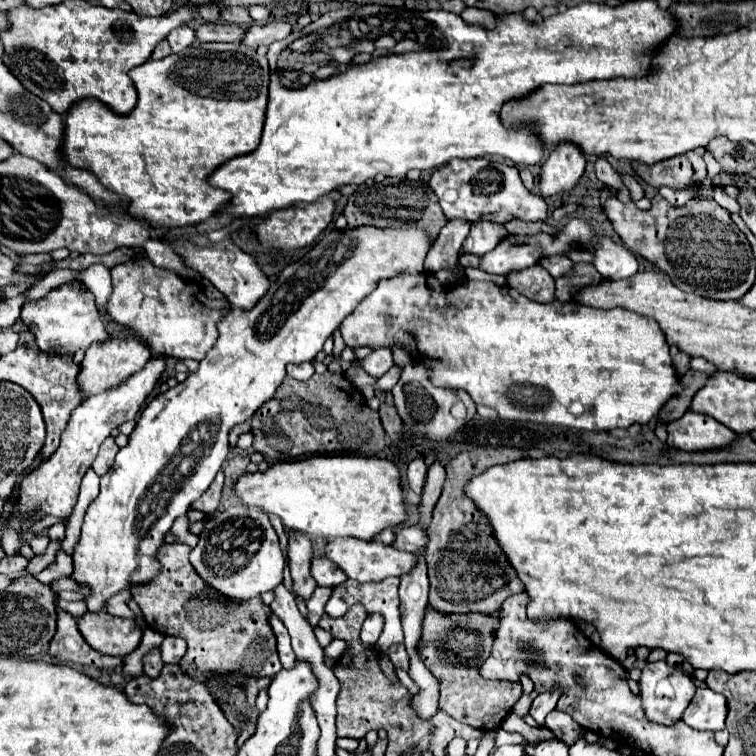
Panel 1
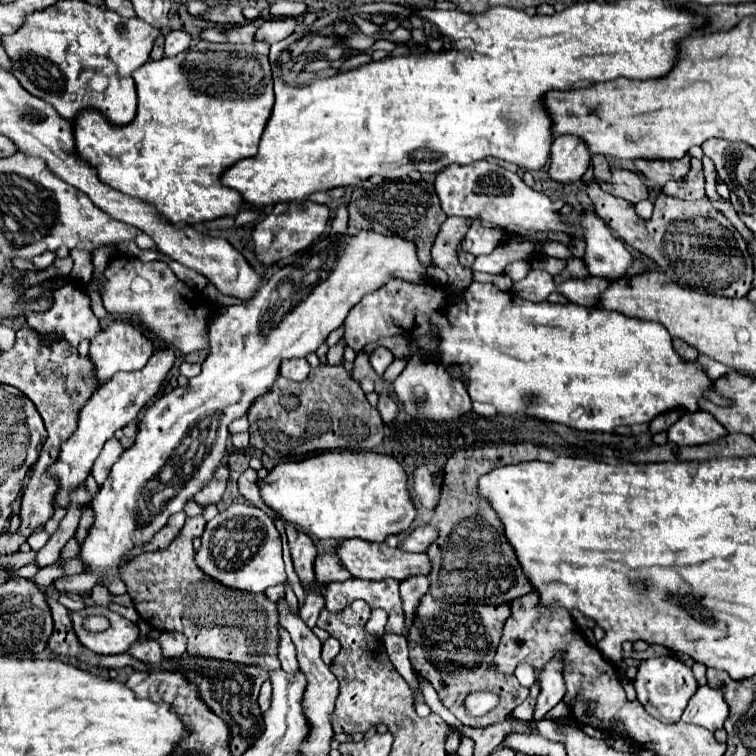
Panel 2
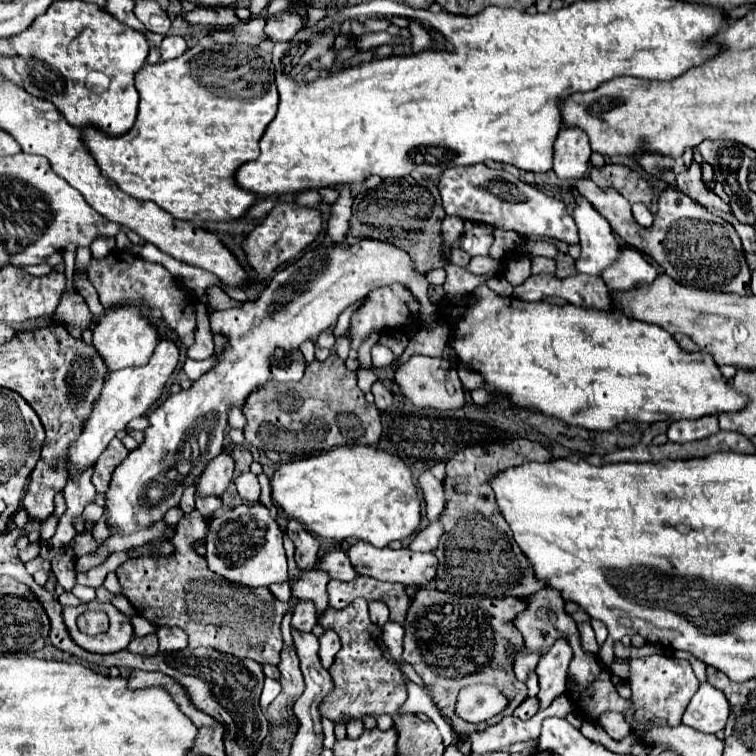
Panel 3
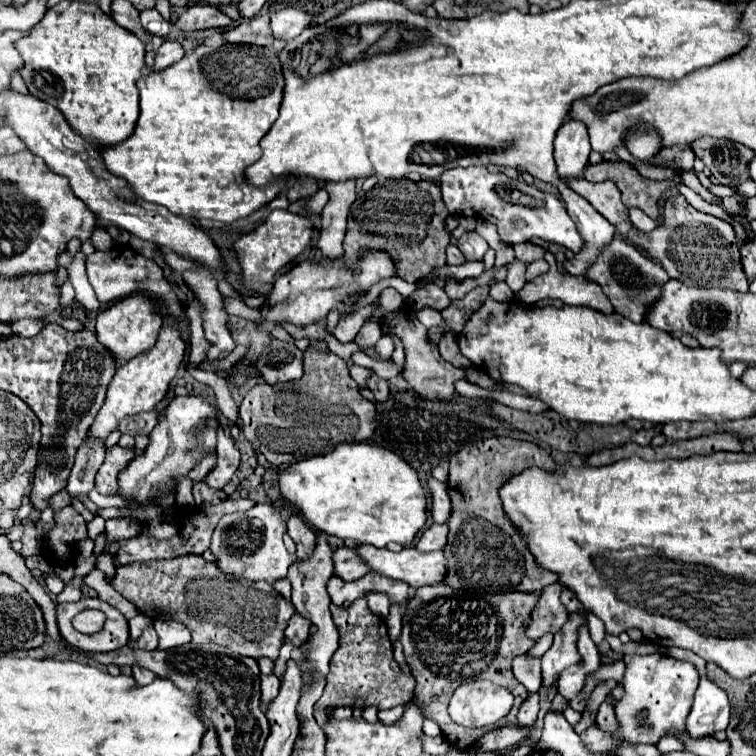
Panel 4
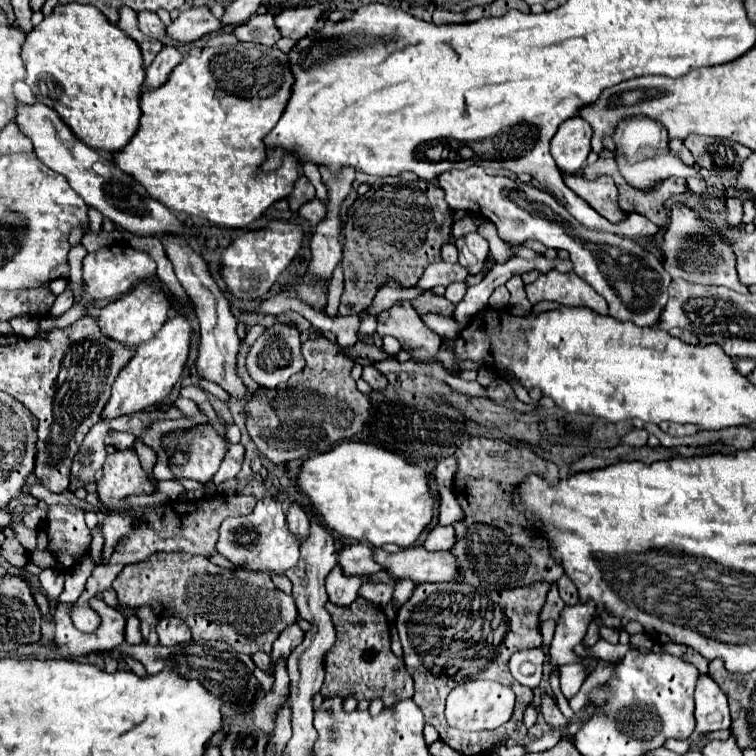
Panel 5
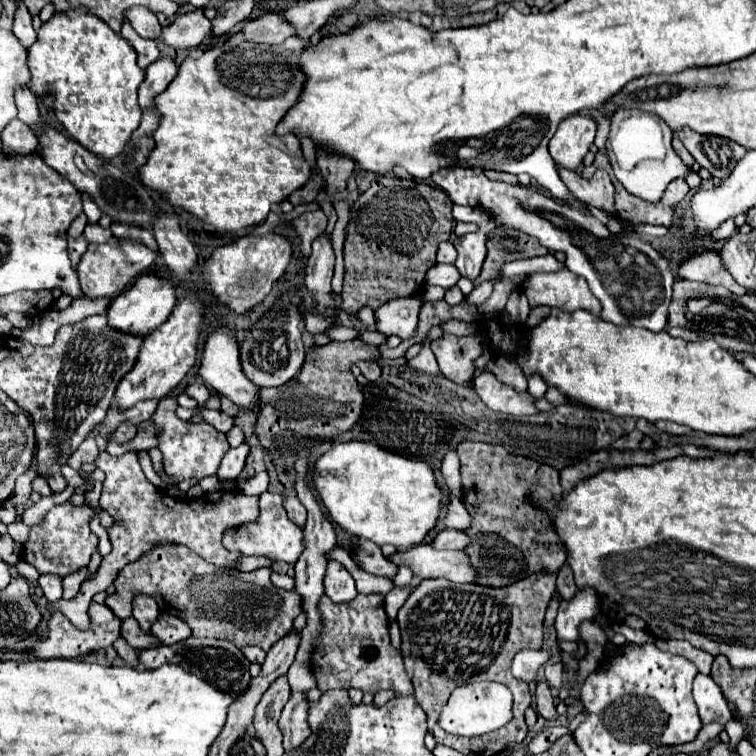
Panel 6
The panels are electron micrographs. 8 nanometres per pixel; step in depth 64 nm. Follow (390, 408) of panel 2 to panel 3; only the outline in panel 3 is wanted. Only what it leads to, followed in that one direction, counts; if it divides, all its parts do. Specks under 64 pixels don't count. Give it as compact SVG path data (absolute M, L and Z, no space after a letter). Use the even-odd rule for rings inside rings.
M376 382L374 386L372 386L372 392L374 392L374 404L376 404L376 408L378 410L382 410L382 412L386 412L388 408L392 408L392 404L394 404L394 398L392 398L392 394L390 394L390 390L388 388L384 388L380 382Z

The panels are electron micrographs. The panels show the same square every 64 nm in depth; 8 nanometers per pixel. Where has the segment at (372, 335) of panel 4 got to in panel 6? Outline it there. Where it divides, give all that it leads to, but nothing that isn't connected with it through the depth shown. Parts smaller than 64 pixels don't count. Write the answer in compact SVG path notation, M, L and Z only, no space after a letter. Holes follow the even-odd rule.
M368 306L360 308L358 320L360 320L360 324L362 324L366 330L374 330L374 310L372 310L372 308L368 308Z

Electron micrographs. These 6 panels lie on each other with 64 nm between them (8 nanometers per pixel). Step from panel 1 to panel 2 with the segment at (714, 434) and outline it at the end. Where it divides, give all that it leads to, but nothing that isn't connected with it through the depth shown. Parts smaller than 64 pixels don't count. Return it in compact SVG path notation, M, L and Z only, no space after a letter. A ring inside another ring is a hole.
M708 412L684 414L668 428L668 442L678 446L698 446L724 438L726 428Z

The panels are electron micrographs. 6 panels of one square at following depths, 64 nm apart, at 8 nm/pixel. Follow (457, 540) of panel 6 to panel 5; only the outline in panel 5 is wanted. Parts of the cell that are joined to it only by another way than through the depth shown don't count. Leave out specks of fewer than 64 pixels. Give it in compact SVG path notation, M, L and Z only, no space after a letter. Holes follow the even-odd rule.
M434 526L428 532L422 546L426 550L450 550L452 540L454 540L454 528L452 526Z

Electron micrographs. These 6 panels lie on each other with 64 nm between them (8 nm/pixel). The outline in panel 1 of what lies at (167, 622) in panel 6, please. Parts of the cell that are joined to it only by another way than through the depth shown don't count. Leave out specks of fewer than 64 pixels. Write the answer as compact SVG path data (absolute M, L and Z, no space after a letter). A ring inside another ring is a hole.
M166 636L162 642L162 660L164 664L180 664L186 654L186 642L176 636Z

